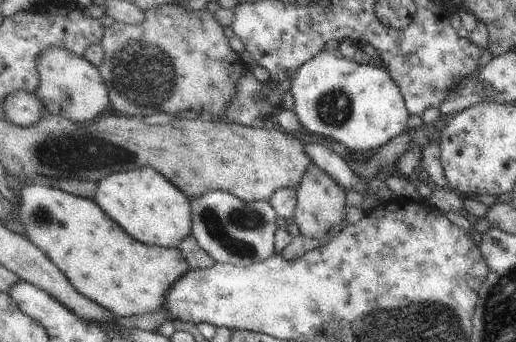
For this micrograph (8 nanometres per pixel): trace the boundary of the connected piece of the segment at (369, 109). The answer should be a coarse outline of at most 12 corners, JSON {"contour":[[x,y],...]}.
{"contour":[[321,50],[292,76],[305,131],[377,151],[407,128],[384,67]]}

